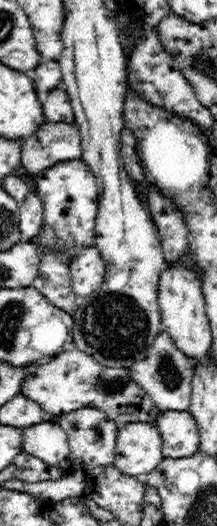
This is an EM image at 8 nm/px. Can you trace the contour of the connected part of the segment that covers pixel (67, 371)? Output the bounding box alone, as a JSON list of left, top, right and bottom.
[20,349,162,425]

